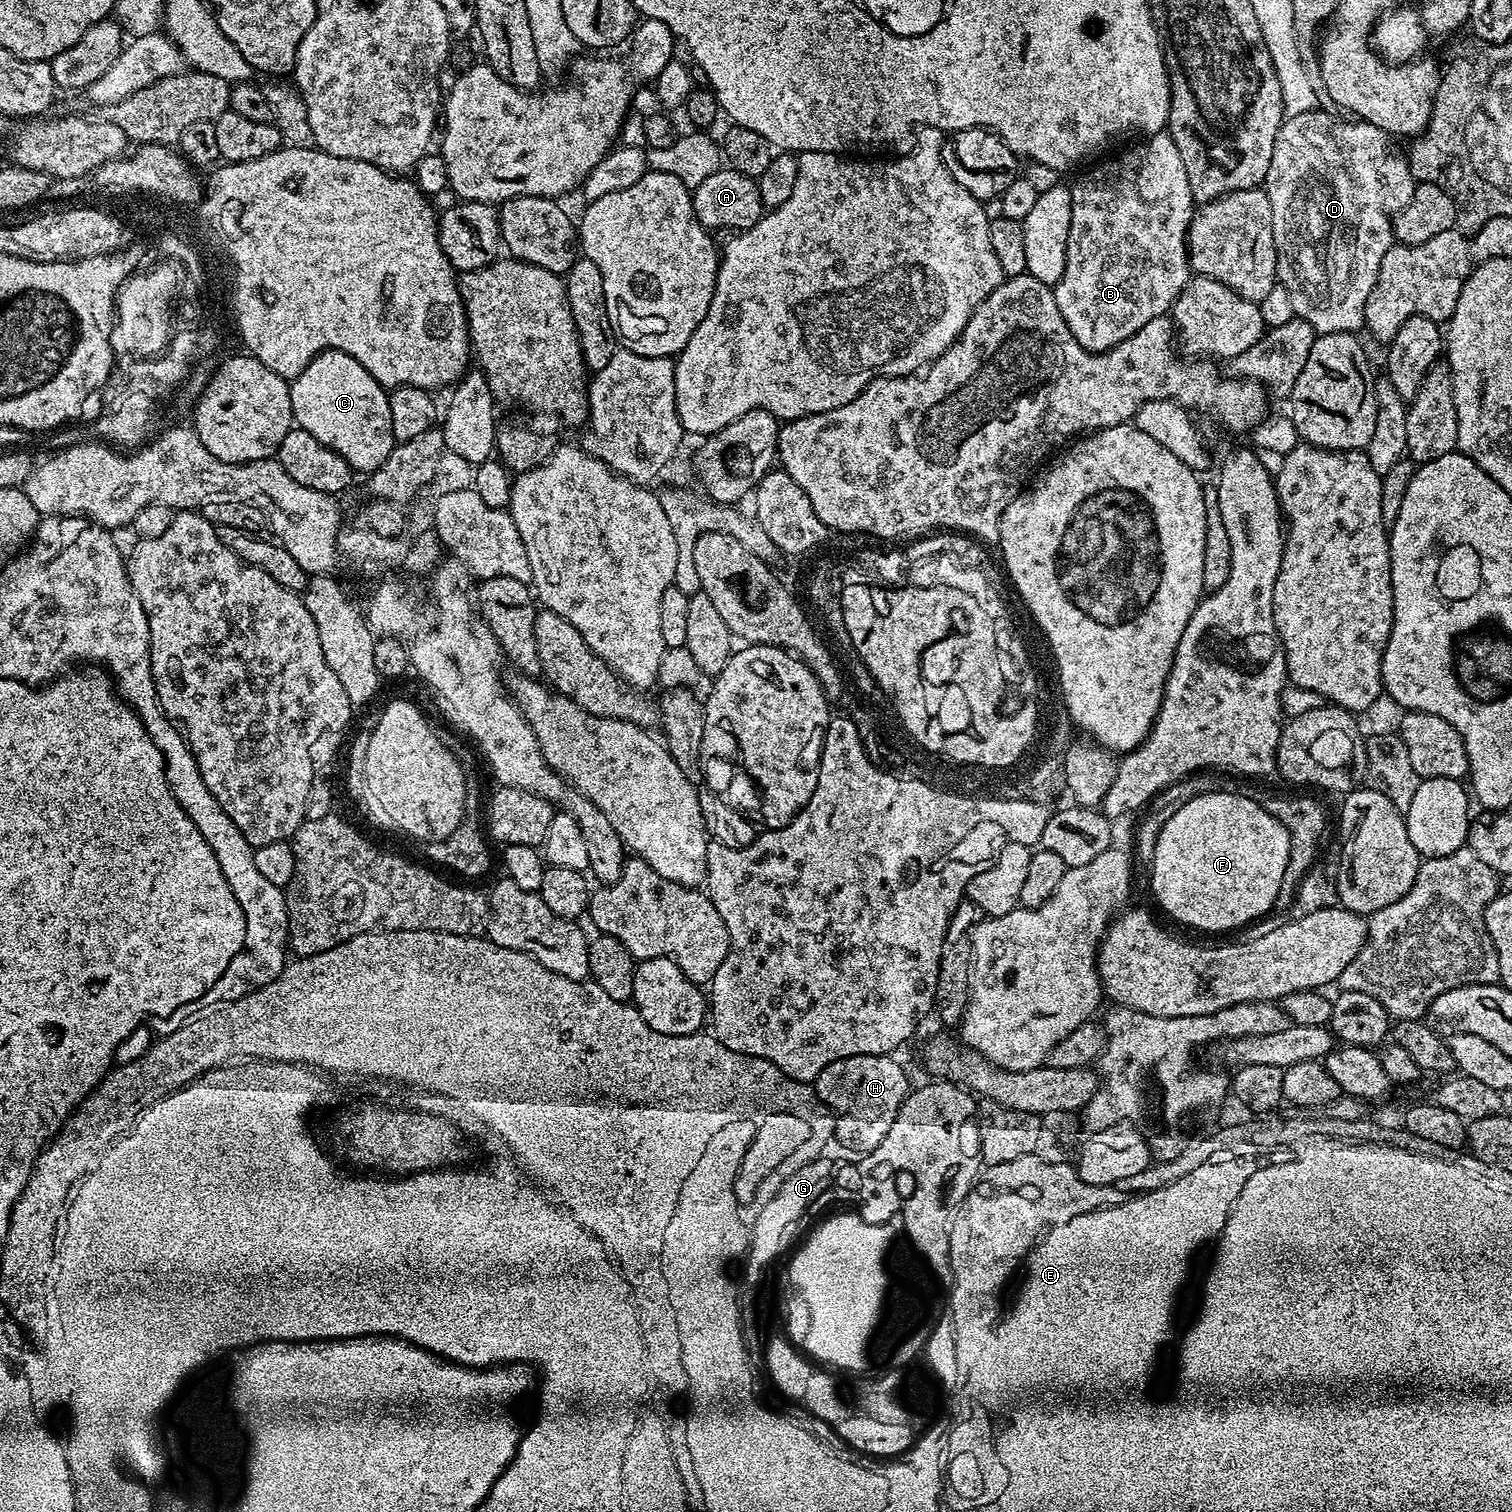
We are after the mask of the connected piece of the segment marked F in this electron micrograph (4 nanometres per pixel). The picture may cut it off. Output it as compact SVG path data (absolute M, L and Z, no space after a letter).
M1208 792L1204 800L1196 796L1189 802L1188 808L1180 808L1172 816L1172 824L1164 824L1160 828L1160 833L1156 836L1156 845L1152 848L1152 868L1156 871L1156 900L1161 908L1170 916L1173 916L1178 923L1188 924L1192 928L1201 928L1204 932L1228 932L1231 928L1240 928L1243 924L1248 924L1251 920L1256 920L1259 916L1270 913L1276 907L1278 898L1278 886L1282 886L1282 874L1286 874L1286 866L1290 858L1290 834L1278 818L1269 814L1267 807L1263 803L1251 800L1248 796L1239 796L1236 792Z

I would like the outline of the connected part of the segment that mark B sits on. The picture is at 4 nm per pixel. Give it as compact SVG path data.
M1167 131L1157 132L1155 136L1141 139L1133 148L1128 148L1125 152L1120 152L1117 156L1112 156L1109 160L1101 159L1101 164L1093 163L1089 172L1084 172L1076 181L1071 181L1072 205L1070 206L1070 238L1066 238L1066 266L1062 270L1062 276L1058 283L1054 285L1054 295L1058 302L1058 314L1066 322L1072 337L1087 352L1108 352L1118 342L1130 338L1150 318L1158 318L1165 315L1171 309L1172 303L1178 298L1190 279L1190 269L1188 267L1188 227L1192 221L1194 211L1194 201L1190 182L1186 178L1186 166L1182 166L1182 154L1178 154L1178 146L1174 146L1171 136Z

